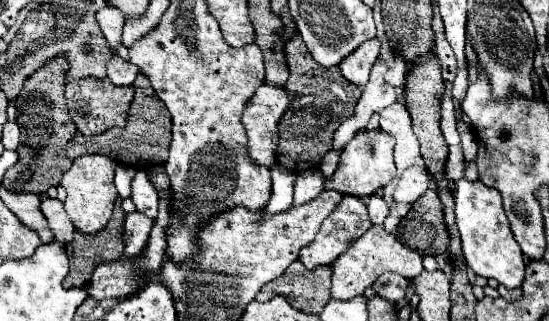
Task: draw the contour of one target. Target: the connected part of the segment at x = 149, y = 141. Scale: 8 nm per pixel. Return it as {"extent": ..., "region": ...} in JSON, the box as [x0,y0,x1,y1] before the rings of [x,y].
{"extent":[67,86,171,168],"region":[[[135,86],[135,98],[129,108],[129,120],[123,128],[111,128],[99,136],[83,136],[77,134],[73,140],[67,144],[67,156],[73,160],[83,154],[105,154],[113,158],[117,164],[133,164],[139,168],[149,168],[151,166],[161,166],[167,162],[167,152],[171,144],[171,116],[165,104],[157,98],[155,90],[151,86]]]}

